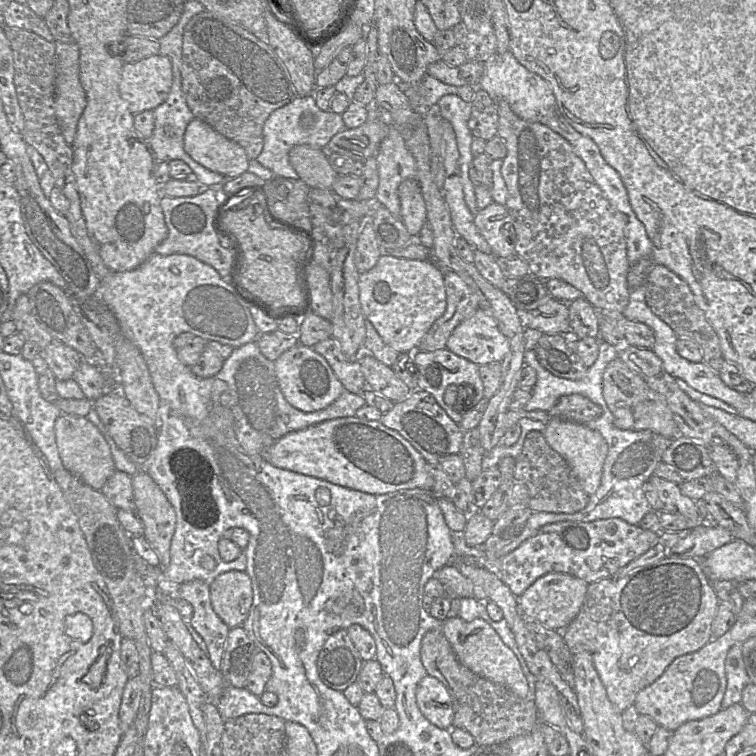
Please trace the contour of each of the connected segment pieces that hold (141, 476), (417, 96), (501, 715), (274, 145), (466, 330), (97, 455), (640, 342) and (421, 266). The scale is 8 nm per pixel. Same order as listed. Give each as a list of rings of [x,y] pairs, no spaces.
[[[142,469],[132,476],[136,514],[144,525],[143,537],[156,552],[160,568],[170,563],[170,546],[176,513],[165,494]]]
[[[428,74],[415,84],[399,83],[399,87],[414,110],[427,110],[442,96],[458,93],[456,86],[445,84]]]
[[[441,628],[426,632],[421,641],[421,660],[427,674],[444,684],[453,702],[453,727],[469,732],[475,743],[489,746],[530,733],[538,723],[533,698],[522,699],[507,687],[485,679],[460,663]]]
[[[314,95],[297,96],[290,103],[274,110],[263,126],[263,149],[257,161],[271,170],[275,176],[298,179],[299,176],[289,162],[289,152],[296,145],[307,144],[313,148],[327,149],[327,144],[337,133],[346,130],[342,116],[332,111],[321,110]]]
[[[478,308],[476,312],[461,322],[449,336],[446,349],[463,357],[479,366],[492,362],[501,363],[510,350],[509,341],[499,330],[498,323],[494,317]]]
[[[61,413],[55,421],[54,432],[64,467],[89,487],[101,490],[116,469],[110,447],[98,428],[86,417]]]
[[[597,310],[599,341],[606,341],[618,351],[627,347],[648,348],[655,343],[653,330],[644,323],[628,320],[623,313]]]
[[[382,254],[376,265],[358,278],[362,312],[384,343],[397,353],[413,353],[424,335],[446,310],[444,270],[434,260],[410,260]]]

